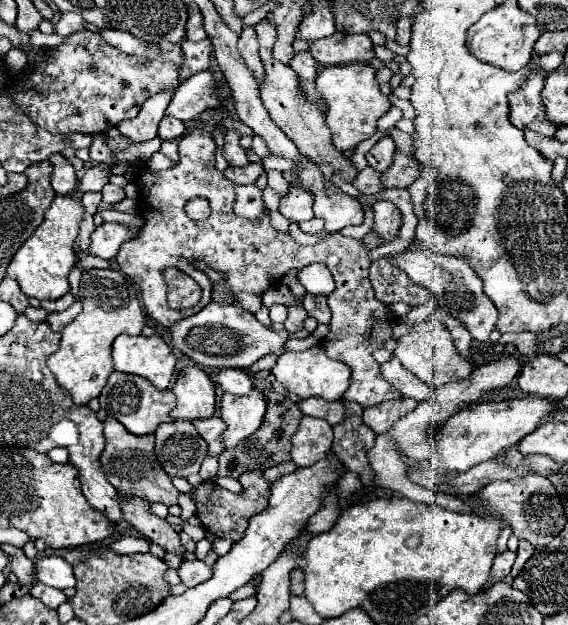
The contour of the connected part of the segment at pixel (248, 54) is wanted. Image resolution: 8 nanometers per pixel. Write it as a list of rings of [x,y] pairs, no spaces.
[[[245,28],[245,30],[241,32],[237,48],[239,48],[239,54],[241,54],[241,58],[245,60],[247,68],[253,72],[253,76],[255,76],[257,82],[261,84],[263,78],[265,78],[265,68],[263,68],[263,64],[261,64],[259,54],[257,54],[257,36],[255,36],[255,30],[253,30],[253,28]]]

